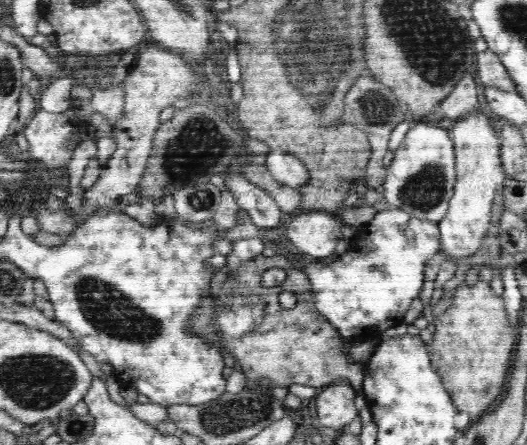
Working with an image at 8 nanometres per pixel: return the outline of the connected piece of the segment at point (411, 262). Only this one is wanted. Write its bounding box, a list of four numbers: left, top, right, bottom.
[302,207,443,347]

